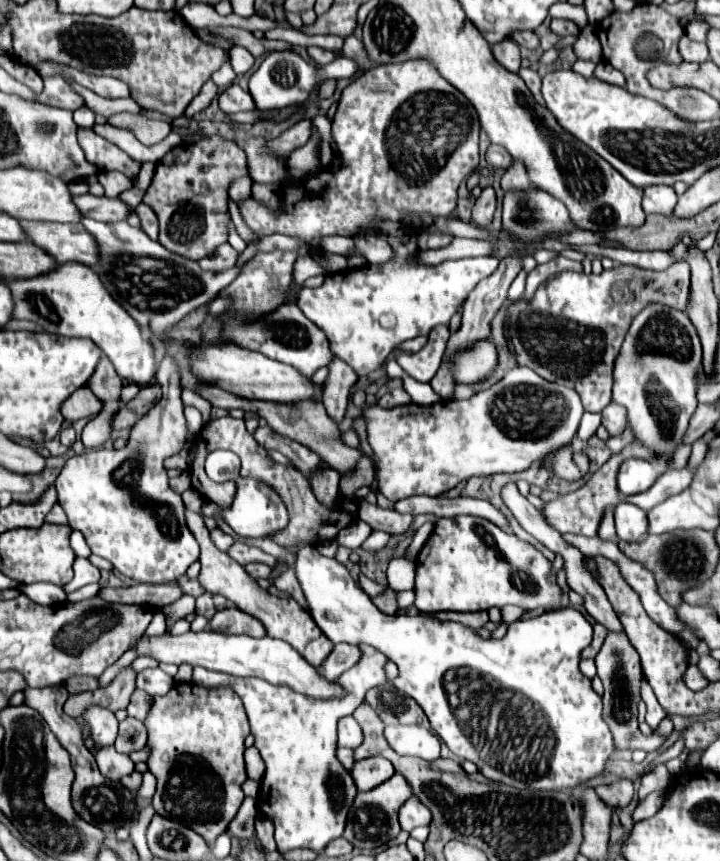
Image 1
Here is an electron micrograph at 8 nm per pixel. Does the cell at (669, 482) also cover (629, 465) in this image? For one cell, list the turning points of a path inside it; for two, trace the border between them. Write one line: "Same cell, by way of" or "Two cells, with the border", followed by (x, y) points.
Two cells, with the border (622, 497), (637, 495), (647, 491), (654, 485), (655, 480), (658, 480), (661, 473)

